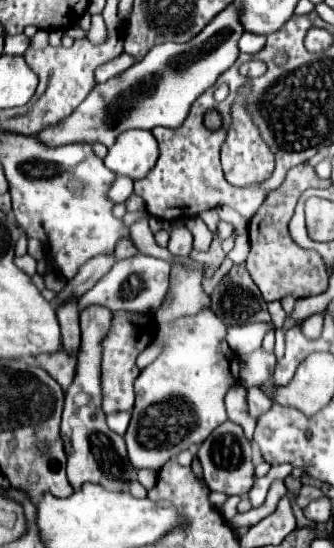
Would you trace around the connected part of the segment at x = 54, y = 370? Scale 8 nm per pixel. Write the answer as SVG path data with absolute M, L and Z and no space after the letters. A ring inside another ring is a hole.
M61 346L57 352L53 352L53 354L35 356L35 360L37 360L37 364L39 364L41 368L45 368L45 372L49 372L49 374L61 384L63 390L71 384L71 380L73 380L73 376L75 376L77 358L71 356L71 354L65 354L63 346Z

